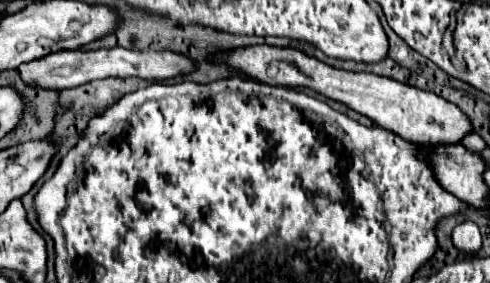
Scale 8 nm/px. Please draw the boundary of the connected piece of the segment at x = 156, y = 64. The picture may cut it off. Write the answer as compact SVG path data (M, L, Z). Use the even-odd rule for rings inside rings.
M110 48L110 50L58 50L52 54L46 54L38 60L24 62L18 66L18 72L24 80L24 84L36 86L36 88L46 88L46 90L64 90L64 88L76 88L80 84L98 80L98 78L108 78L108 76L118 76L118 78L128 78L128 76L138 76L138 78L154 78L154 80L166 80L174 78L184 72L192 72L194 62L182 54L176 52L134 52L134 50L124 50L124 48Z

